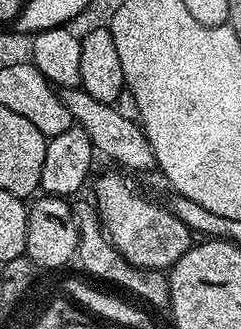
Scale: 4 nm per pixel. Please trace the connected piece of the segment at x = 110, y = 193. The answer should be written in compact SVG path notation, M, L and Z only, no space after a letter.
M117 169L109 170L113 171L105 171L97 180L92 180L92 198L95 200L95 210L101 218L101 225L112 241L113 248L136 267L146 267L148 271L172 269L179 257L183 257L183 253L187 253L193 246L194 232L187 225L183 225L183 221L179 221L179 217L175 217L175 213L164 202L156 203L151 196L144 195L140 185L133 180L136 178Z

